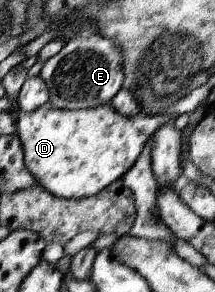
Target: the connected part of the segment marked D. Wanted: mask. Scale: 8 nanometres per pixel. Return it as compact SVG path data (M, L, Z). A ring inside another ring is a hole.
M111 103L97 108L83 110L59 110L59 108L39 107L33 112L17 112L17 132L23 146L23 162L27 170L35 177L37 184L42 185L50 193L64 199L86 199L98 195L111 182L122 178L123 174L137 162L147 140L155 131L167 124L169 118L177 118L177 112L147 116L137 114L131 118L121 116Z

